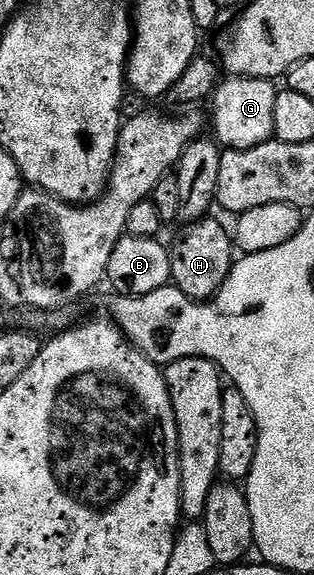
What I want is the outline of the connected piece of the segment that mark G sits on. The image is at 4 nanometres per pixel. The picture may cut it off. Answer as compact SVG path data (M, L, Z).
M228 76L211 95L210 126L216 129L214 138L224 150L249 150L274 138L274 104L278 86L267 78L237 78Z

